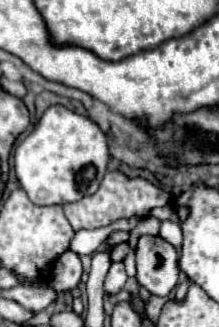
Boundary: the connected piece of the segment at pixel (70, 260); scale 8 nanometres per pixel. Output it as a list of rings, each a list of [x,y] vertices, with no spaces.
[[[71,250],[63,252],[55,264],[53,264],[53,272],[49,278],[49,286],[55,292],[71,292],[81,280],[81,262],[79,256]]]

